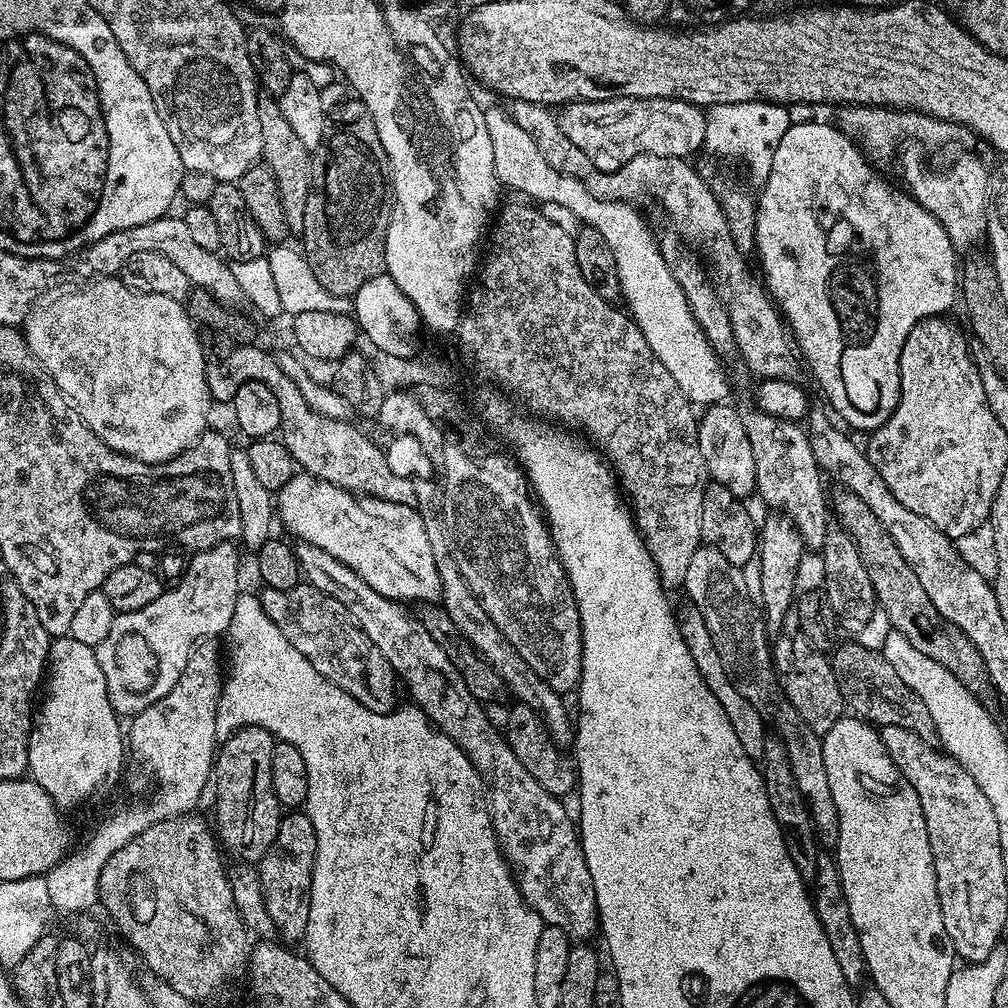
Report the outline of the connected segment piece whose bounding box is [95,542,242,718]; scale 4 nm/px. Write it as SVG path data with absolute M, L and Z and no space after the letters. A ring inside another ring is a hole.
M229 542L219 544L213 548L208 548L204 552L195 553L189 559L188 569L186 574L176 583L175 586L169 587L158 598L154 598L154 602L150 602L150 606L142 606L142 610L134 610L133 612L121 612L116 615L114 622L110 626L110 634L106 634L106 638L102 638L102 642L95 647L96 657L98 658L98 666L102 666L102 675L106 677L106 690L108 697L112 703L112 709L115 710L121 717L131 718L139 714L142 710L146 710L150 706L154 706L154 702L158 702L162 698L166 698L166 694L170 690L174 690L174 686L178 682L178 678L182 678L182 670L186 670L186 662L190 658L190 654L196 645L202 640L209 638L220 638L225 635L230 626L230 618L234 618L234 602L238 593L241 591L240 585L240 556L236 553L237 545Z

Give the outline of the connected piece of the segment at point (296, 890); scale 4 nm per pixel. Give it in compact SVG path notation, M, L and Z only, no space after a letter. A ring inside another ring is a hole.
M292 810L281 815L278 834L270 850L266 850L266 854L258 861L264 905L272 919L275 935L281 941L300 942L306 934L306 926L310 922L310 890L317 850L314 822L308 817L307 811Z

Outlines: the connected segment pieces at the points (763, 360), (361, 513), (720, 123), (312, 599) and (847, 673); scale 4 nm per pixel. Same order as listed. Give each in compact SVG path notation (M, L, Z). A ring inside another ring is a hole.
M513 100L510 104L510 115L514 122L518 122L518 126L522 126L522 130L526 130L526 134L530 134L530 138L534 138L534 146L538 146L538 150L542 150L542 158L546 158L546 162L550 162L550 166L554 166L554 170L558 170L570 178L578 178L578 182L582 182L582 186L586 190L590 190L590 194L603 200L625 202L637 202L636 200L642 199L643 196L657 200L661 210L668 215L669 222L673 224L669 225L679 233L680 239L695 249L702 257L711 284L716 289L718 298L724 303L726 311L729 312L730 326L734 330L734 342L739 359L744 359L745 366L760 380L782 380L793 375L792 371L796 368L797 357L794 355L794 348L790 343L785 321L776 305L772 303L763 283L757 277L756 280L752 277L752 272L748 269L747 262L744 261L747 260L745 253L738 250L738 246L730 234L724 211L712 192L711 183L707 179L704 181L688 165L691 163L687 159L679 156L638 154L634 158L630 158L630 162L626 162L618 170L603 172L598 170L598 166L594 166L594 162L590 162L590 158L586 158L586 154L582 154L582 150L578 150L578 146L574 146L574 142L570 142L570 138L566 138L566 134L562 134L559 119L554 115L551 107L534 102Z
M307 474L290 478L274 503L279 519L288 520L288 528L297 541L326 550L326 554L350 566L378 594L397 602L439 601L440 579L438 566L434 566L434 550L430 550L424 517L413 505L385 500L365 502L351 492Z
M762 100L711 104L705 109L706 131L703 149L720 158L743 155L748 170L747 183L751 187L761 188L769 177L778 142L792 123L789 112L791 111L785 105L766 103Z
M307 582L298 583L290 590L263 587L260 592L258 602L266 610L267 617L286 635L287 641L314 666L314 670L329 681L331 687L350 694L360 705L367 705L375 713L396 710L398 701L394 690L394 669L336 598L323 594Z
M857 642L838 648L830 656L832 669L845 705L855 715L876 726L901 724L906 730L918 734L918 738L922 738L927 744L937 743L934 718L930 715L930 710L926 710L926 702L922 702L922 698L918 698L918 694L914 694L914 690L910 690L910 686L906 686L902 678L898 678L894 666L890 666L890 662L886 662L879 651L867 649Z

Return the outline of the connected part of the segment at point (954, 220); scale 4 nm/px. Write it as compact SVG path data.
M960 152L956 161L944 168L931 168L920 156L912 156L904 164L903 183L910 189L910 194L922 207L934 214L946 230L952 247L963 250L967 244L976 244L985 239L988 231L986 210L984 209L984 191L988 185L989 169L972 152Z

